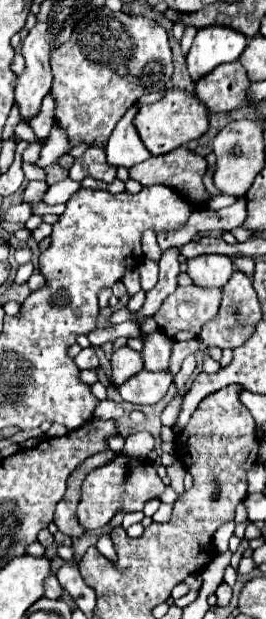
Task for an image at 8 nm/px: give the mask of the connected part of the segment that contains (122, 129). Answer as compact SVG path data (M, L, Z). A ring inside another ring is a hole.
M131 107L121 119L119 123L115 125L111 137L109 137L109 143L105 145L105 151L107 151L107 161L115 167L123 165L123 167L133 167L135 163L141 163L145 159L151 157L151 153L145 149L135 125L133 125L133 119L137 115L137 107Z

